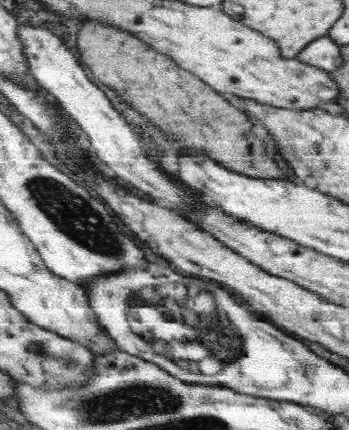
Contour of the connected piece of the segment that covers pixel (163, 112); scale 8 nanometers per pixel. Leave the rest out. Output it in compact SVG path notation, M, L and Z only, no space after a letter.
M88 19L81 23L80 35L78 35L78 48L86 63L96 78L115 90L140 114L146 116L154 125L159 126L170 139L178 141L180 148L190 149L191 155L203 155L218 161L223 166L228 166L235 172L260 179L283 179L288 177L280 165L266 155L265 143L258 139L254 133L254 125L248 116L233 107L224 95L206 83L200 76L186 68L180 67L171 55L159 52L140 36L132 34L116 26L108 26L100 19Z

